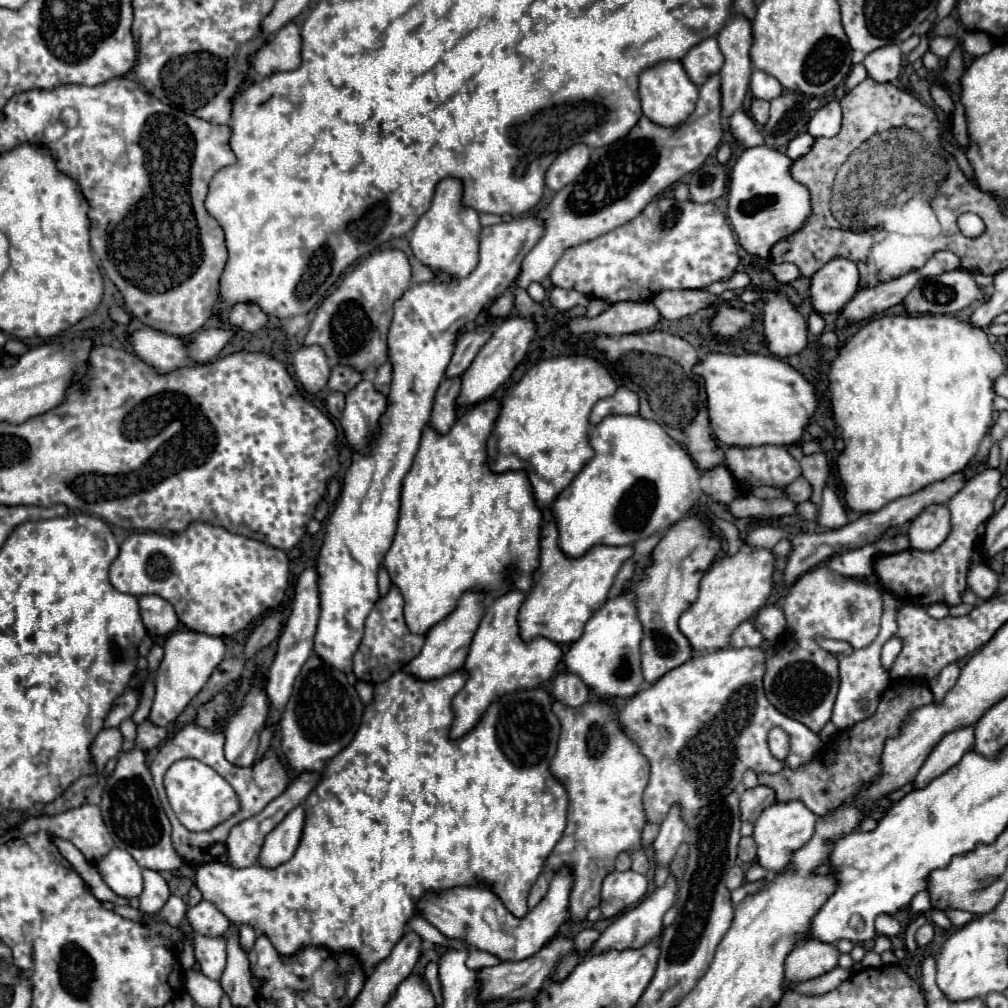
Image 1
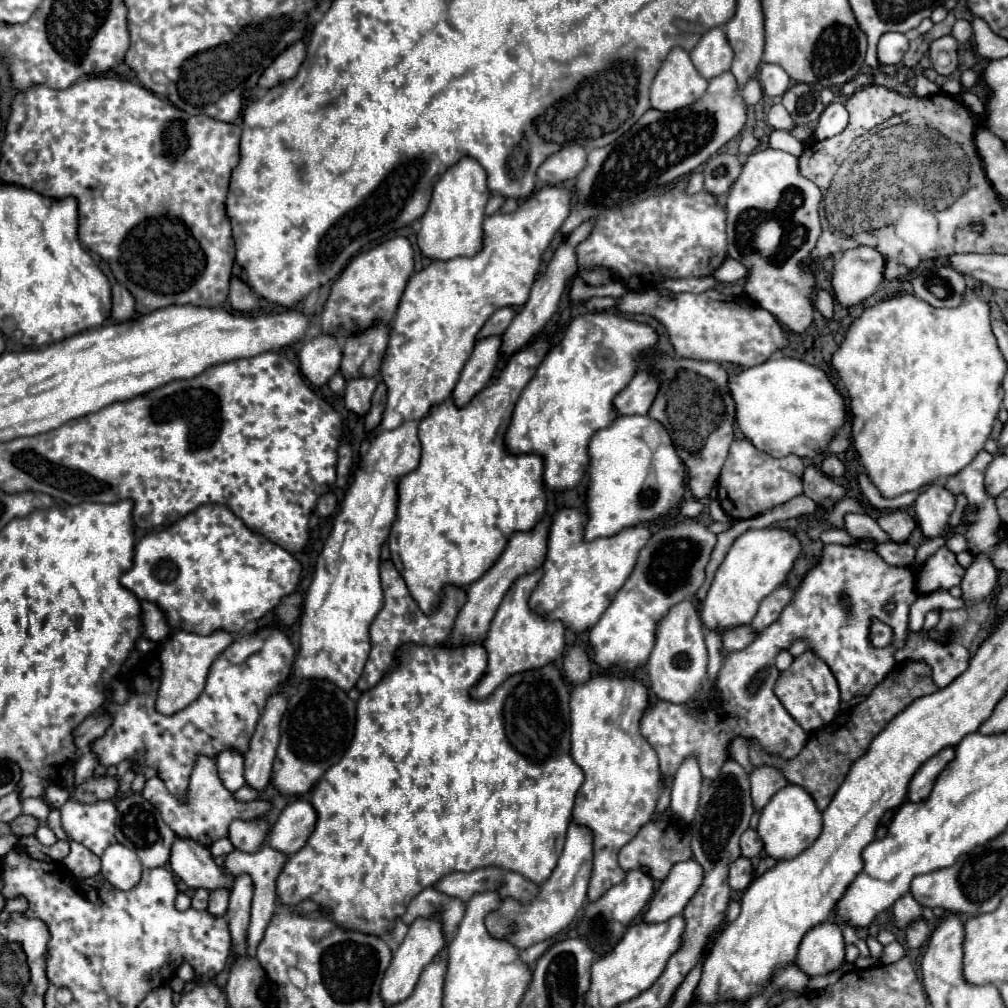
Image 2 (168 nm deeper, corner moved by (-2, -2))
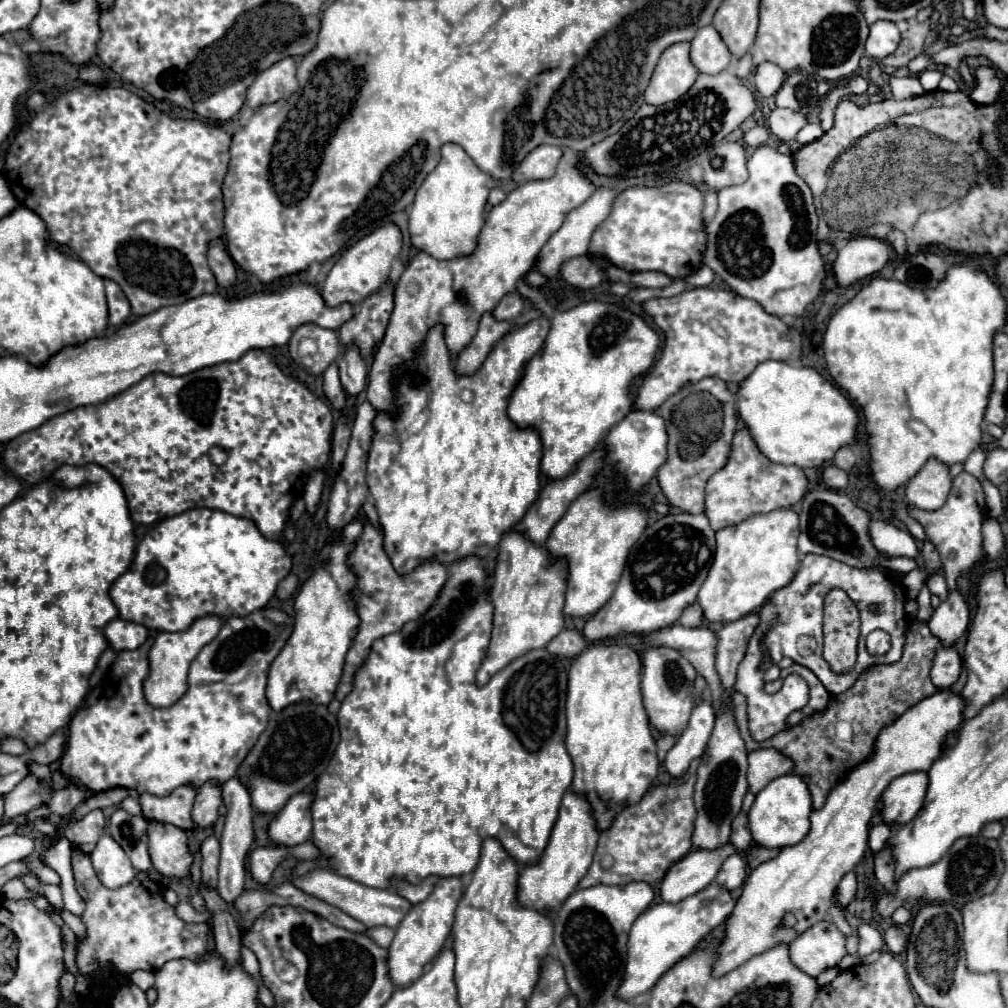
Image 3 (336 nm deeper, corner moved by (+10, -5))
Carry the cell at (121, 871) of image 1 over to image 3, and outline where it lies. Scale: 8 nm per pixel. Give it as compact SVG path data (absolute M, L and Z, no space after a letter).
M103 835L97 841L95 851L91 853L91 863L99 881L109 889L125 887L135 877L135 869L131 867L127 853L109 835Z

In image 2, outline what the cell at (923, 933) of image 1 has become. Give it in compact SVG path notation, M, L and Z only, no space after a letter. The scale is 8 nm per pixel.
M919 918L919 920L915 920L915 922L911 922L907 926L905 934L907 934L909 948L921 948L927 942L927 938L929 938L929 928L927 928L925 920Z

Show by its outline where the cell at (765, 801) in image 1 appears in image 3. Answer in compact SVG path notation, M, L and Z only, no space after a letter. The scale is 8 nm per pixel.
M775 749L751 751L749 753L749 769L747 769L749 791L757 795L767 783L771 783L777 777L787 775L791 769L793 769L793 761Z

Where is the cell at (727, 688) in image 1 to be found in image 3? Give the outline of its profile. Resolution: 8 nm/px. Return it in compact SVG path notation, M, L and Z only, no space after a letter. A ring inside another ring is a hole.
M805 555L805 559L799 563L795 577L791 579L791 583L785 585L783 589L777 589L771 595L771 599L763 605L763 609L759 611L761 623L757 625L757 629L749 641L747 653L745 653L743 661L739 663L739 671L737 671L737 679L735 679L733 689L747 697L749 731L751 731L751 737L755 741L771 739L771 735L777 735L779 731L783 731L785 719L789 715L783 701L751 701L751 699L759 699L759 697L755 697L755 679L759 679L759 681L763 679L765 671L769 669L769 663L779 663L783 659L783 655L789 655L791 659L801 659L801 665L805 665L809 669L831 669L829 663L823 659L823 597L833 587L839 587L843 591L851 591L851 599L861 613L861 635L859 635L855 667L847 673L831 671L831 679L821 679L825 689L831 695L839 695L855 683L855 679L859 677L859 673L865 667L879 665L879 663L891 663L891 661L897 661L901 657L899 651L903 649L905 631L909 627L909 617L903 611L903 605L907 599L903 585L889 579L885 573L879 573L877 569L851 567L851 565L839 563L837 559L831 559L825 555ZM871 603L877 603L879 611L877 613L869 611L869 615L867 615L867 605L871 605ZM873 629L883 629L891 635L893 645L891 645L887 655L879 657L879 655L867 653L865 637Z

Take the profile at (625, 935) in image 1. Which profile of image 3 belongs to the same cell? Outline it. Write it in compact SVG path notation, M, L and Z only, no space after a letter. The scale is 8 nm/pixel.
M731 845L717 851L689 851L679 863L671 865L671 871L661 881L661 901L679 903L699 891L703 891L715 879L721 863L735 853Z

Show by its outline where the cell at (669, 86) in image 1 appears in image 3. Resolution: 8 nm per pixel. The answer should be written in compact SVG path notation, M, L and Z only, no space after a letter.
M675 43L659 57L643 99L649 105L671 103L691 89L697 75L697 69L689 61L689 43Z

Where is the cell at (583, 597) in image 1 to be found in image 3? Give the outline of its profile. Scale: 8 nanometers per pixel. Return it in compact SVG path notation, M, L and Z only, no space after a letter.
M587 491L579 495L567 509L567 513L555 523L555 527L549 533L549 539L545 543L545 549L551 559L563 559L567 563L567 591L565 591L565 607L563 613L571 617L587 617L597 613L603 603L613 595L615 585L623 573L629 549L639 541L647 525L647 515L643 509L639 509L635 503L623 503L623 505L607 505L601 497L601 491Z

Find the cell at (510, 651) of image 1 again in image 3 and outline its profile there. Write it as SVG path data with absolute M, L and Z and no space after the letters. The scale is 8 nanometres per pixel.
M509 531L499 543L495 581L491 589L493 633L487 655L477 671L477 685L483 687L507 663L533 649L543 649L563 629L567 569L563 561L551 561L545 547L537 547L523 535Z

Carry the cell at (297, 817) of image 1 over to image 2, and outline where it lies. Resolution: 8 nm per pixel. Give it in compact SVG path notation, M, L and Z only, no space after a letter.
M305 800L291 802L279 814L269 836L269 846L285 854L295 854L305 846L307 838L315 830L315 822L317 822L317 812L311 806L311 802Z

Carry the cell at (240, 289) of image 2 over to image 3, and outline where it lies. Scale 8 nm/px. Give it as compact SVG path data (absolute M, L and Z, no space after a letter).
M217 239L217 241L213 241L209 245L207 257L209 257L209 267L211 267L219 287L223 287L223 289L235 287L235 281L237 281L237 277L235 277L235 263L229 257L229 253L227 253L227 249L225 249L221 239Z

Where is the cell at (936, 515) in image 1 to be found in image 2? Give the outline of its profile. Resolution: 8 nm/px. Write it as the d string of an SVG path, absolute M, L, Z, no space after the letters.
M943 482L929 484L915 500L915 514L919 526L927 538L941 536L947 528L947 520L955 508L955 496L943 486Z

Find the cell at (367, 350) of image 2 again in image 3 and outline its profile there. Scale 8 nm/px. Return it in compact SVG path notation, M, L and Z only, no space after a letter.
M387 283L379 293L367 297L361 305L357 305L355 315L343 323L339 329L339 343L347 347L347 343L355 343L359 347L363 359L371 357L373 347L385 335L385 327L389 315L393 311L393 287Z

